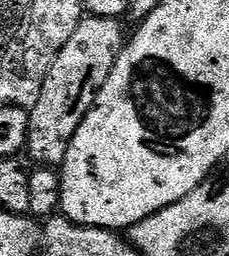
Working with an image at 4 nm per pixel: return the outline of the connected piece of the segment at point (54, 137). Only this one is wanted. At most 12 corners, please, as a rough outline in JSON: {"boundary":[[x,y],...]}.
{"boundary":[[82,16],[28,110],[25,149],[60,167],[127,44]]}

